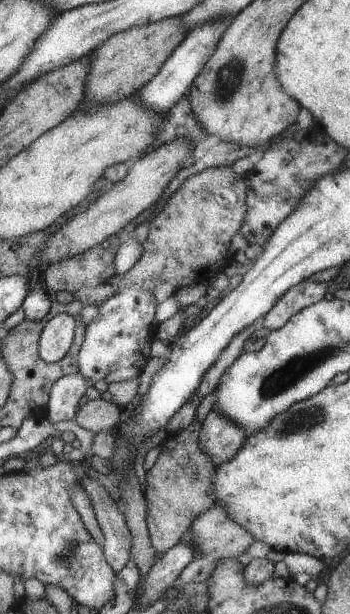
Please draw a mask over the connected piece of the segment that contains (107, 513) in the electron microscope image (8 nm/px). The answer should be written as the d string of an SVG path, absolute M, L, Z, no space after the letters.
M81 471L80 484L96 515L96 519L105 537L104 550L107 563L119 573L131 558L132 537L124 513L120 511L105 487L87 473Z

